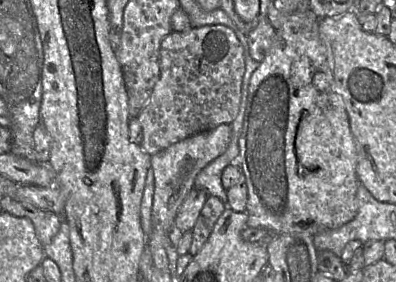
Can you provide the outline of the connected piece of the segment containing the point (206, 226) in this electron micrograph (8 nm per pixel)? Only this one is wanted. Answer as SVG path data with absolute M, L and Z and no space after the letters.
M209 195L192 229L191 255L196 255L208 240L215 223L225 211L226 205L216 196Z

